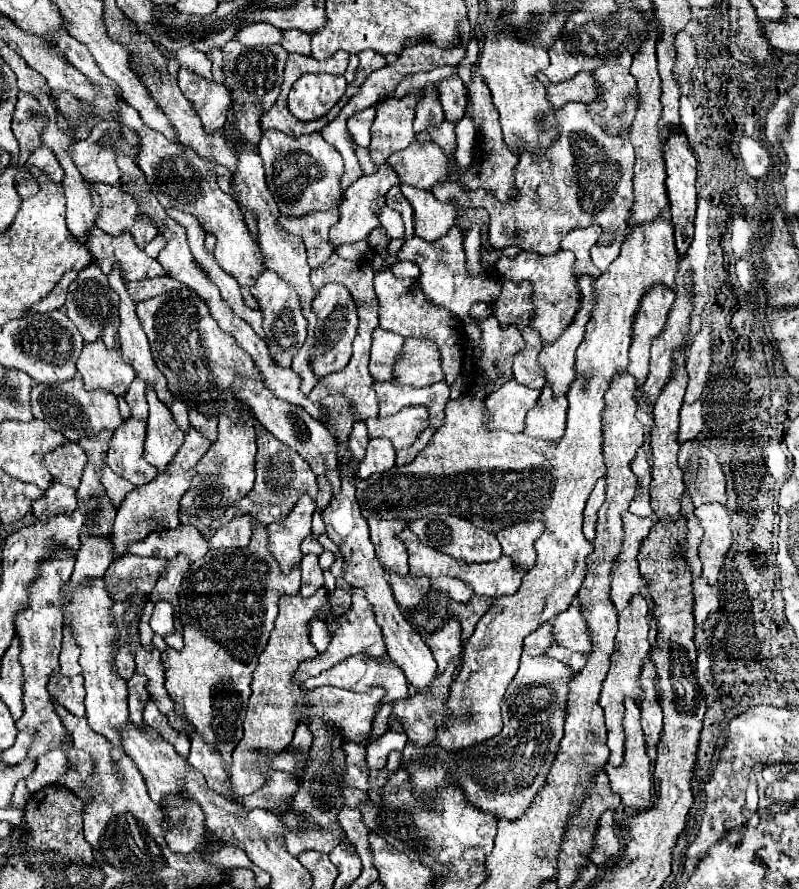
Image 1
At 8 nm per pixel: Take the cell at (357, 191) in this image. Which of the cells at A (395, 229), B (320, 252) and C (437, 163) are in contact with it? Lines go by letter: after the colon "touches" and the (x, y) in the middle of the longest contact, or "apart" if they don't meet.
A: touches (377, 213)
B: touches (333, 226)
C: touches (394, 170)

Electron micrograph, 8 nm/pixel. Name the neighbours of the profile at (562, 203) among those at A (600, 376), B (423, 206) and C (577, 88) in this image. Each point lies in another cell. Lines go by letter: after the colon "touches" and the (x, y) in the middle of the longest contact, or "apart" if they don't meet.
A: touches (617, 256)
B: touches (445, 201)
C: touches (572, 101)

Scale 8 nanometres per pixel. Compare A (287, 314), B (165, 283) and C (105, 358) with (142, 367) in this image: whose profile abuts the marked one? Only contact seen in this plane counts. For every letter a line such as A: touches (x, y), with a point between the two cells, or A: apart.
A: apart
B: touches (130, 293)
C: touches (125, 360)

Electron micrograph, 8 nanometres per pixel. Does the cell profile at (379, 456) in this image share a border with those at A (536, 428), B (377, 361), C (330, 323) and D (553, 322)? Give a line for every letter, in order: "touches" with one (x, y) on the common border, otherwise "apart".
A: apart
B: apart
C: apart
D: apart

